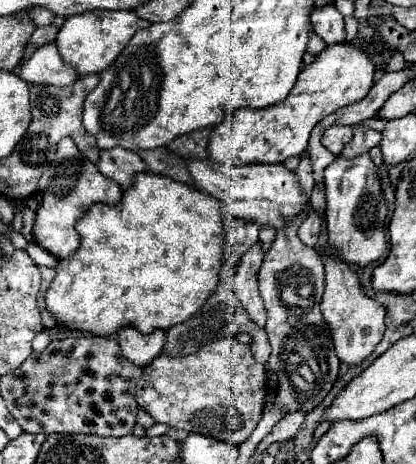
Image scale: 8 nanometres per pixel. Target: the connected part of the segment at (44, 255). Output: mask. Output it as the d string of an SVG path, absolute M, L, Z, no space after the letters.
M29 242L27 254L33 258L33 262L37 266L51 266L51 268L55 268L57 262L59 262L53 254L49 254L47 250L41 250L41 246L37 246L37 242Z

